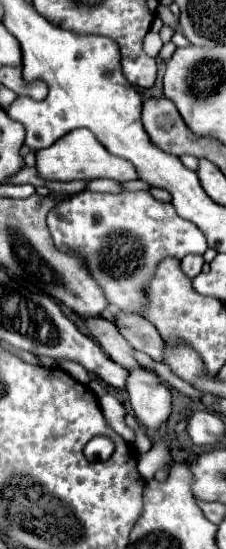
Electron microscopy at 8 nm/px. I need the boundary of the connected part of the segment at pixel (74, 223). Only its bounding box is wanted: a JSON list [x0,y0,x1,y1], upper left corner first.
[48,191,208,309]

